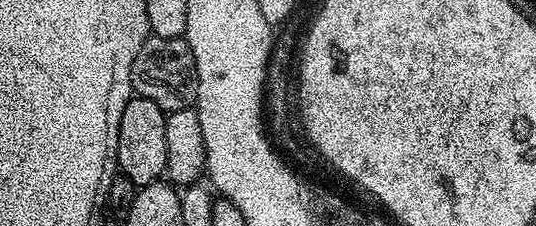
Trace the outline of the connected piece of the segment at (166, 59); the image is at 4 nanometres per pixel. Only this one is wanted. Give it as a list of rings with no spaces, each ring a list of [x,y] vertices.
[[[185,36],[172,39],[147,37],[140,51],[136,51],[130,87],[137,96],[152,99],[152,103],[166,110],[167,114],[191,108],[198,99],[198,72],[196,59]]]

